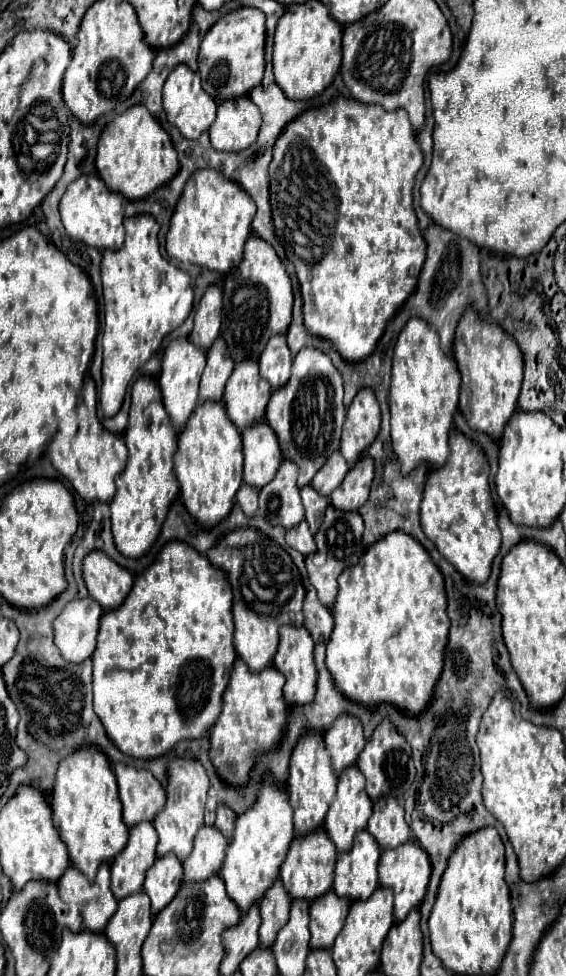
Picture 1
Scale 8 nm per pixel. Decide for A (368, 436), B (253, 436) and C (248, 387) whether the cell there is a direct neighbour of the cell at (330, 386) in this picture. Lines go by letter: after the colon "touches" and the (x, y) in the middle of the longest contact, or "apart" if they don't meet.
A: touches (342, 428)
B: touches (277, 437)
C: touches (268, 404)

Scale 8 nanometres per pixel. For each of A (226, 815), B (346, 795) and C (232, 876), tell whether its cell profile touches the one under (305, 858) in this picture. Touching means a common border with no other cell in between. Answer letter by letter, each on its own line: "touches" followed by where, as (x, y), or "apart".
A: apart
B: touches (331, 839)
C: touches (285, 856)

